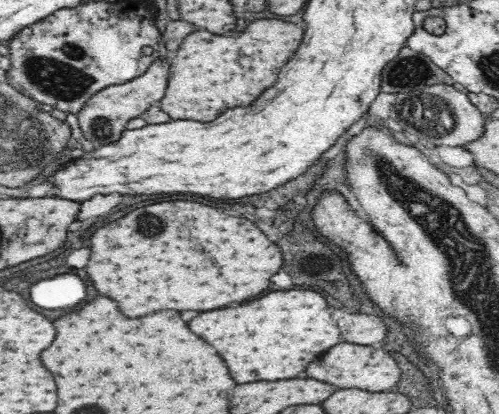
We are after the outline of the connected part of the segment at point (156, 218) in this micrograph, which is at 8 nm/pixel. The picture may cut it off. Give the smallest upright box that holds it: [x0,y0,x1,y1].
[86,201,282,319]

